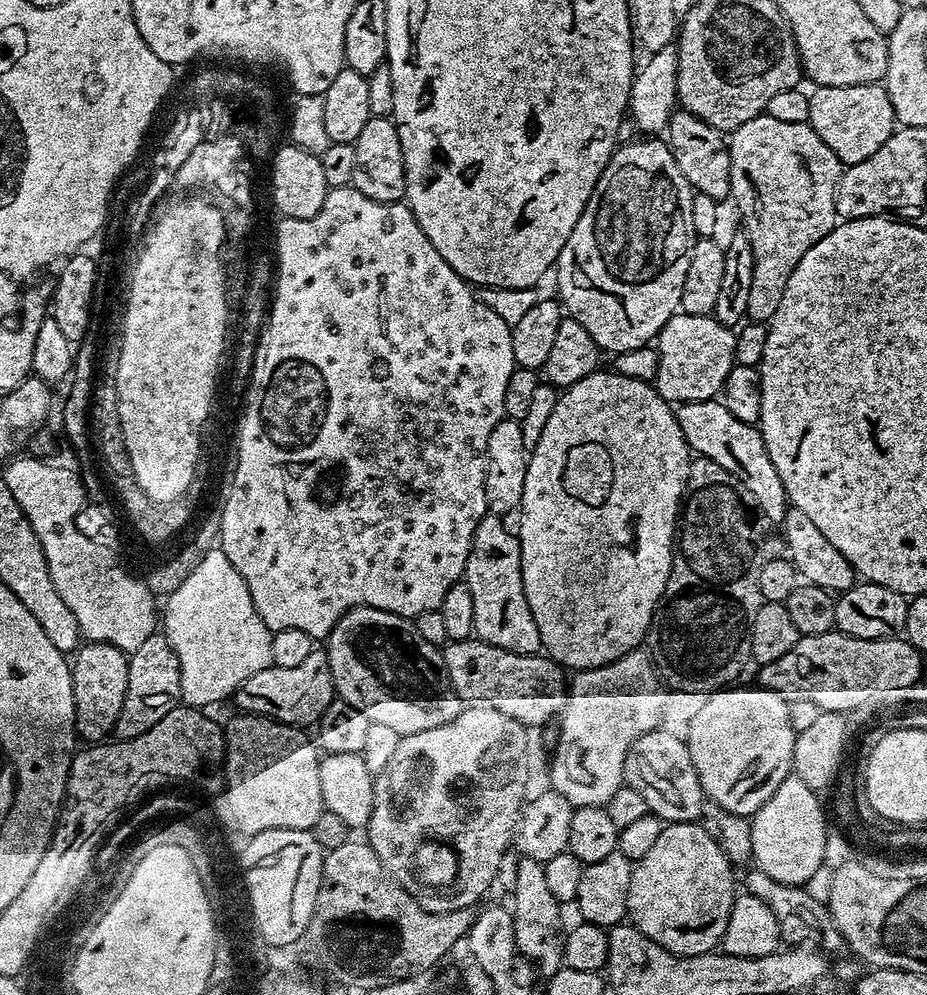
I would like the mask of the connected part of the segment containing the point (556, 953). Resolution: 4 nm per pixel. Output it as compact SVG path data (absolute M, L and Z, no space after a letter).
M520 856L518 859L518 879L514 881L514 890L510 894L510 911L512 913L512 922L514 924L514 938L516 939L516 951L519 955L524 956L536 969L541 977L547 978L554 973L564 963L564 937L565 933L560 932L560 912L562 905L550 894L546 883L546 874L544 866L538 863L534 858Z

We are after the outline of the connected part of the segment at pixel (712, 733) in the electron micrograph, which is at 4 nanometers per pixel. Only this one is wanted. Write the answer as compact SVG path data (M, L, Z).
M725 686L703 697L704 705L693 714L692 725L686 731L686 739L690 758L694 758L694 770L698 770L698 778L704 787L705 797L734 814L751 818L792 772L796 731L790 718L789 701L784 697L777 692L771 692L769 688L736 687Z

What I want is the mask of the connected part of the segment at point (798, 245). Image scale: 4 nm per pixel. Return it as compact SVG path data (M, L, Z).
M767 114L750 118L727 137L730 154L730 200L740 211L742 231L750 238L750 250L754 250L754 275L750 281L750 295L746 302L747 319L752 322L767 322L782 302L782 293L794 266L802 262L802 254L814 246L838 223L836 214L836 184L840 181L842 165L838 154L818 138L812 125L802 122L778 122Z

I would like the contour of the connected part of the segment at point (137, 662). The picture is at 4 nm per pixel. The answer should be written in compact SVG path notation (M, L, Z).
M154 634L128 656L128 685L114 732L121 740L138 738L181 703L178 654L163 634Z

